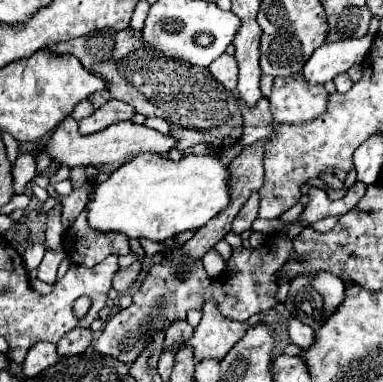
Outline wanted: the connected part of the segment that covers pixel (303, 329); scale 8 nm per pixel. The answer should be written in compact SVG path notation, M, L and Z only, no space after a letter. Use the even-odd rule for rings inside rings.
M291 317L291 319L287 321L287 333L289 333L291 343L299 345L301 349L307 349L309 345L313 345L315 331L313 331L309 325L297 321L297 317Z

